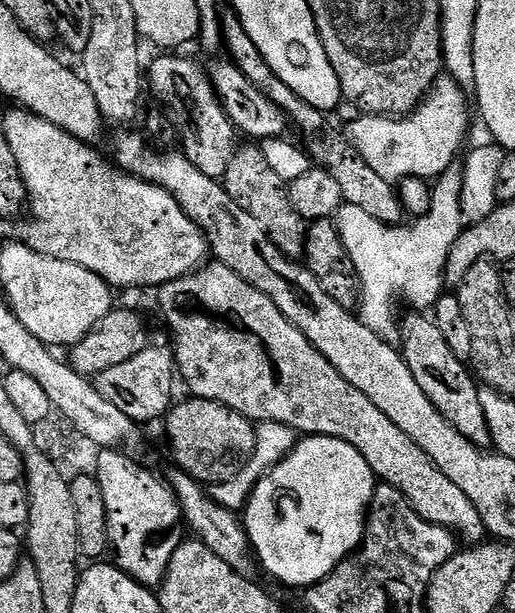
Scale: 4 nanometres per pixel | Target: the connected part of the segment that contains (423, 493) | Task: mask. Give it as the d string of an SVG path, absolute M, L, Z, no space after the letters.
M221 263L213 264L214 265L207 264L195 272L187 273L185 277L170 281L167 285L161 286L160 289L160 293L162 293L162 309L166 312L166 319L174 331L172 348L174 351L176 369L180 374L181 380L182 377L186 380L187 387L191 389L189 392L193 394L193 396L203 397L209 401L227 405L232 411L244 415L249 421L255 423L261 423L263 421L284 423L298 435L335 437L336 439L344 439L348 443L352 443L352 447L356 447L356 451L360 451L360 455L364 455L364 459L368 459L375 478L381 479L385 484L399 489L399 491L414 504L418 514L426 521L431 521L433 525L442 525L445 529L449 529L457 534L459 538L467 537L467 539L470 540L467 542L481 542L483 538L487 536L488 530L485 522L482 521L480 511L472 503L472 499L468 499L468 495L464 495L464 491L460 491L460 487L456 487L456 483L452 483L452 479L448 479L448 475L444 475L444 471L437 469L432 463L432 459L428 459L426 452L424 452L416 442L410 439L408 435L404 435L404 431L400 431L400 427L396 427L396 423L392 423L392 419L388 419L388 415L384 415L384 411L380 411L380 407L376 407L376 403L372 403L372 399L368 399L368 395L364 395L364 391L356 391L356 387L352 387L352 383L348 383L348 379L344 379L344 375L340 375L340 371L336 371L336 367L334 367L332 363L320 353L317 347L282 314L280 307L278 307L268 295L260 292L252 283L241 278L236 271L229 269L228 266Z

